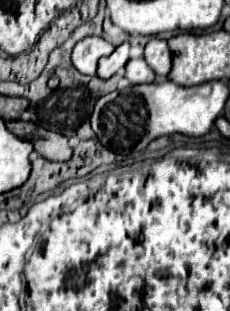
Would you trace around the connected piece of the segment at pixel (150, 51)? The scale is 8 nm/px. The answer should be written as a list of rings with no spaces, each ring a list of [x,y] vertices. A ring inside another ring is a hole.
[[[151,39],[145,45],[145,53],[143,59],[149,63],[149,67],[157,73],[157,75],[167,75],[171,71],[171,51],[167,47],[167,41],[161,39]]]

